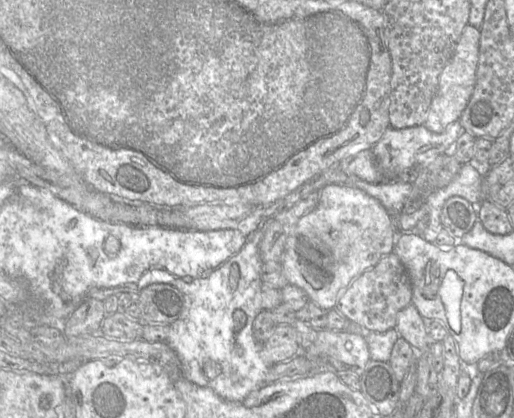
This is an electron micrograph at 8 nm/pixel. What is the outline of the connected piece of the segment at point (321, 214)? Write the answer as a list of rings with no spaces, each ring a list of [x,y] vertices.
[[[327,185],[320,190],[317,206],[310,213],[300,218],[287,238],[282,267],[289,284],[303,289],[314,302],[326,311],[334,306],[342,292],[362,275],[376,265],[379,260],[394,252],[397,232],[394,231],[392,216],[375,198],[365,192],[344,185]]]

